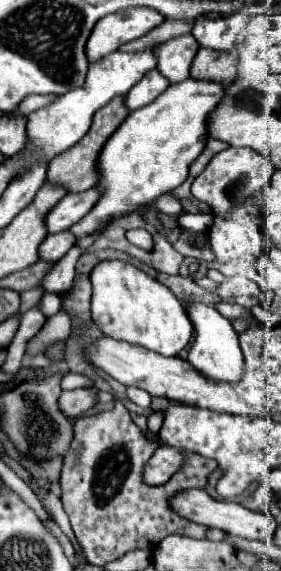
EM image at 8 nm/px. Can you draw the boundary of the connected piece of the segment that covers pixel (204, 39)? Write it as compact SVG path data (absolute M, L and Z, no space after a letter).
M197 16L191 34L205 48L231 50L235 46L237 34L245 24L247 24L247 16L227 16L227 18Z

